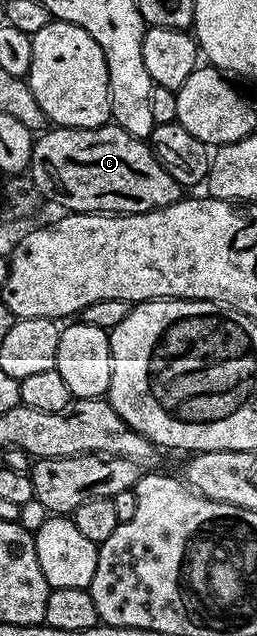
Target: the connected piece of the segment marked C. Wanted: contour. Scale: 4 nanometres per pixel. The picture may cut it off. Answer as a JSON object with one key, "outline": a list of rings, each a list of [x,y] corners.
{"outline":[[[116,124],[82,130],[74,126],[46,129],[34,141],[27,174],[33,178],[42,199],[49,201],[50,198],[55,205],[62,206],[62,211],[75,214],[146,214],[167,208],[183,197],[183,187],[166,172],[163,164],[159,164],[148,141],[123,132]]]}

